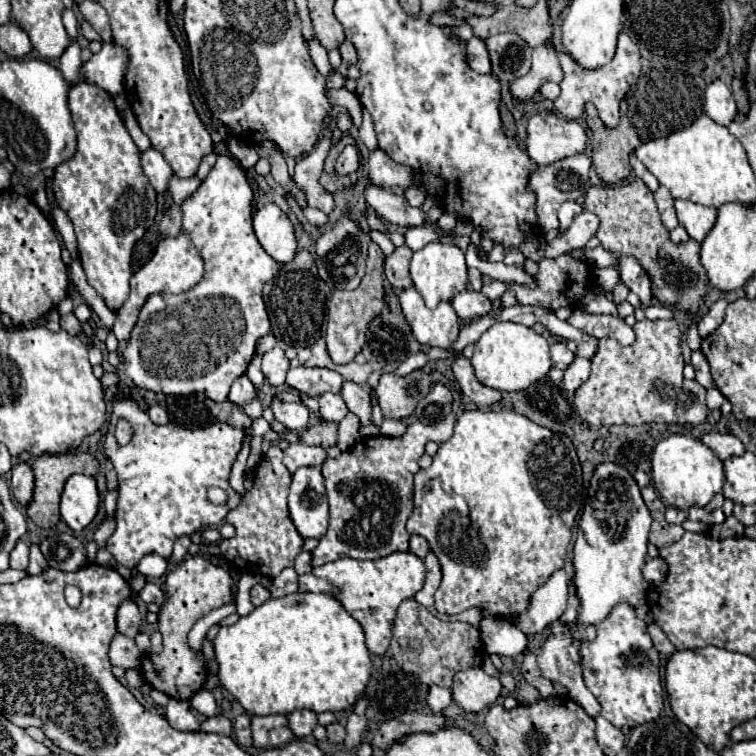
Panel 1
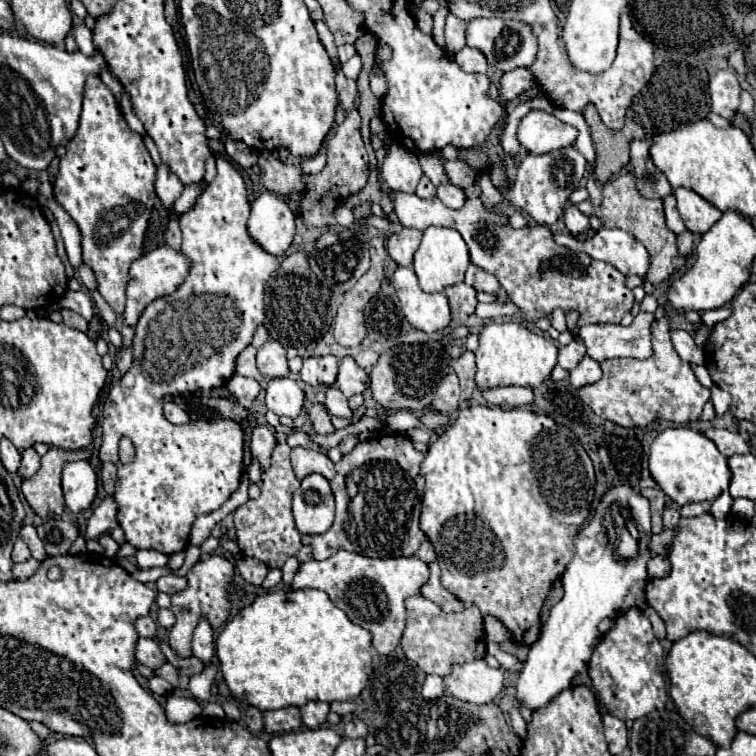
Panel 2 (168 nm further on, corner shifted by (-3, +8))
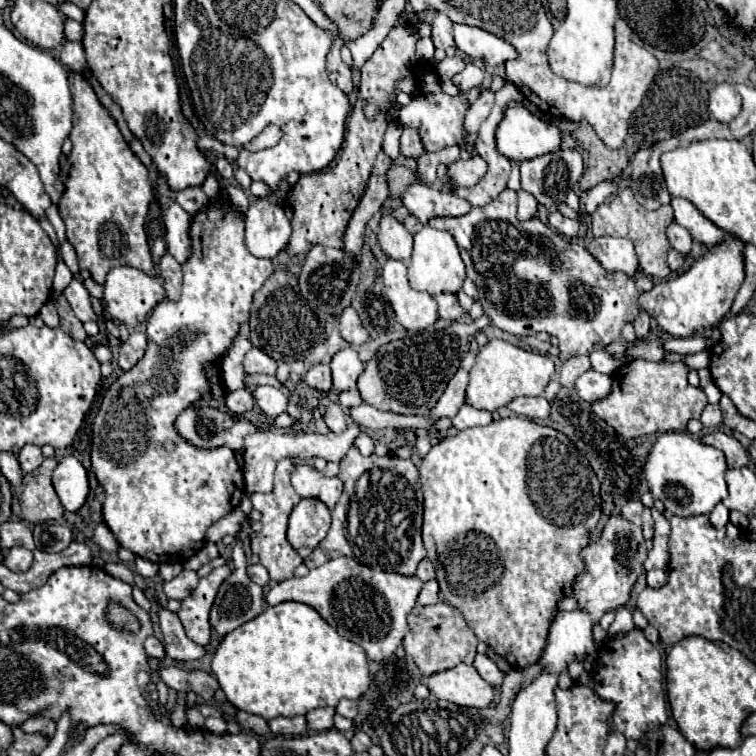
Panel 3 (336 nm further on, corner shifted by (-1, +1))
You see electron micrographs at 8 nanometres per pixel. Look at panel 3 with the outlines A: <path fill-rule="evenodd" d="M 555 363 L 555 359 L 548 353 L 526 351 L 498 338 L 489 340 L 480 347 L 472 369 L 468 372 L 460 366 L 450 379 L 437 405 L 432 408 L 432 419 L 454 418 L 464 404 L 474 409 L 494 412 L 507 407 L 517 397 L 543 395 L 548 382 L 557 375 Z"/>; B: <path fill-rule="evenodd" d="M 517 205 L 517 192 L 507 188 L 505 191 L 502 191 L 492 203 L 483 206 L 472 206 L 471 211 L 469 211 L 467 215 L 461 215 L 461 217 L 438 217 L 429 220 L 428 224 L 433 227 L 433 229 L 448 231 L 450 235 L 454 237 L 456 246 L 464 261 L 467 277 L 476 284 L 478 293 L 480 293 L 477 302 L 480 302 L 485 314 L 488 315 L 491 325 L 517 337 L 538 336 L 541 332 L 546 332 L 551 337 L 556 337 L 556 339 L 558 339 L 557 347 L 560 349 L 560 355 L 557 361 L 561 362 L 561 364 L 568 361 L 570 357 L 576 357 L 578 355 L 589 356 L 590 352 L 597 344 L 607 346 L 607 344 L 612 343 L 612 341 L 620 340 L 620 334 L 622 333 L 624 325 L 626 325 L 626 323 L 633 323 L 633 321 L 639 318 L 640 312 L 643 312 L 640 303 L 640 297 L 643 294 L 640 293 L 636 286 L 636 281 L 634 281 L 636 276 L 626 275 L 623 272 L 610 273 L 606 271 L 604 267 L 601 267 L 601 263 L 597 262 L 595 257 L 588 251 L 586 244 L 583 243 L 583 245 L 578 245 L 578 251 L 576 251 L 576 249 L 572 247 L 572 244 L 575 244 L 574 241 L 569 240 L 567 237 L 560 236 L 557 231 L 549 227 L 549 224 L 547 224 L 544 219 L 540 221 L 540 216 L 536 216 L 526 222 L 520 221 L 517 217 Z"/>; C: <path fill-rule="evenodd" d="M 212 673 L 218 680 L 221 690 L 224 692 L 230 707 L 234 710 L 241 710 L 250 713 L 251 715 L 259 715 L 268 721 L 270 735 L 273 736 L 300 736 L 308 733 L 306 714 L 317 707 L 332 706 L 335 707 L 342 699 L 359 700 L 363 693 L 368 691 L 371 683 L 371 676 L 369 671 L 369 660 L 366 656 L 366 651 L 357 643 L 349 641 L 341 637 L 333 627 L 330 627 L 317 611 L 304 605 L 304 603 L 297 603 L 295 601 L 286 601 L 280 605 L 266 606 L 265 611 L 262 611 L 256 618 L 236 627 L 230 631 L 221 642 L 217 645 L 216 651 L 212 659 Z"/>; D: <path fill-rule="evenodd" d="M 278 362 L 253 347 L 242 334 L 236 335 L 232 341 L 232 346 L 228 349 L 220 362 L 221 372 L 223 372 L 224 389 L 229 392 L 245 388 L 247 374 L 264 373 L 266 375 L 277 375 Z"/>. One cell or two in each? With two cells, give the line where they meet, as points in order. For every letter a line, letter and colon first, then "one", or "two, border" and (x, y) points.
A: two, border (469, 372), (464, 394), (465, 403)
B: one
C: two, border (304, 716), (295, 715), (290, 717), (280, 715), (268, 721)
D: two, border (252, 347), (245, 353), (242, 360), (242, 367), (247, 373)

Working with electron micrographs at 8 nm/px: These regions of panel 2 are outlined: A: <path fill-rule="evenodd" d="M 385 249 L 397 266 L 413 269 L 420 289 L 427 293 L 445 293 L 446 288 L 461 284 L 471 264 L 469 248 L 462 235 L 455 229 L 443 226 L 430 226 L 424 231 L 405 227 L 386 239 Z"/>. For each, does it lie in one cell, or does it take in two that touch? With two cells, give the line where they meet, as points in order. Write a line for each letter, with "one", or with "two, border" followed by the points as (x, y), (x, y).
A: two, border (423, 231), (412, 256), (412, 267)

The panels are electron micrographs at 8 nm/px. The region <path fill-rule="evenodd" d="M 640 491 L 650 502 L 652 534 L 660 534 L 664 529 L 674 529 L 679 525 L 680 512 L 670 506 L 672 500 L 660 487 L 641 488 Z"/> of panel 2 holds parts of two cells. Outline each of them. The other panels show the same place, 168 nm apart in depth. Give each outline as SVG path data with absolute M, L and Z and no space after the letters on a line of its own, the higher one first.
M660 487L641 488L640 491L642 496L645 496L650 502L652 534L660 534L664 530L663 510L667 496Z
M667 498L663 510L663 523L664 529L674 529L679 525L679 520L681 518L679 510L676 508L672 508L670 506L672 504L672 500Z

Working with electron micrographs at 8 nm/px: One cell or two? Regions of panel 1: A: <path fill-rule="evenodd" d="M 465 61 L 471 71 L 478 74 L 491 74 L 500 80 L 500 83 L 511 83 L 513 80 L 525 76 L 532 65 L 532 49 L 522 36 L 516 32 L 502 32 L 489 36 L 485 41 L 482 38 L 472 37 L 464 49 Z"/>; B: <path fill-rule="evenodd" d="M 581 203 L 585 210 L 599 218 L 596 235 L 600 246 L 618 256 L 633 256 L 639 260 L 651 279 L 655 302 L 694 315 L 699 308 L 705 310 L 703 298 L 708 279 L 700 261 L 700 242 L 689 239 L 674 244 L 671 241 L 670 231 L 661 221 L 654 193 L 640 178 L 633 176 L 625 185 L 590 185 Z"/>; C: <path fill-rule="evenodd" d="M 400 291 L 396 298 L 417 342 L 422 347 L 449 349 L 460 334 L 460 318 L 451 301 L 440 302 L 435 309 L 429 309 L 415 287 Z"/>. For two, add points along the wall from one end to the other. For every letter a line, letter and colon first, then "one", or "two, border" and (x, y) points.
A: two, border (484, 41), (488, 57), (492, 72)
B: one
C: one

